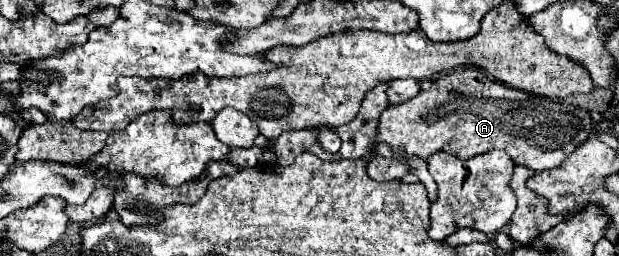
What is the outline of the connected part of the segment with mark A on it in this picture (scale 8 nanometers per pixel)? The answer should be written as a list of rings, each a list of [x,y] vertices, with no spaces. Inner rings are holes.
[[[462,68],[460,72],[450,72],[440,76],[438,80],[432,80],[432,86],[428,90],[420,90],[418,96],[404,104],[388,106],[384,114],[380,116],[378,122],[378,132],[376,138],[370,146],[368,162],[366,162],[366,172],[372,180],[376,182],[388,182],[400,178],[400,174],[410,172],[408,160],[418,156],[422,160],[428,160],[436,152],[450,152],[458,158],[474,158],[478,154],[484,154],[488,150],[506,150],[508,156],[514,160],[516,166],[526,166],[534,172],[542,172],[548,168],[558,166],[568,154],[572,154],[590,134],[592,128],[592,118],[588,112],[580,110],[574,104],[568,104],[564,98],[552,100],[552,98],[540,98],[536,94],[528,94],[510,86],[504,86],[484,74],[480,68]],[[384,142],[392,148],[394,156],[392,158],[380,158],[376,154],[376,146]]]

